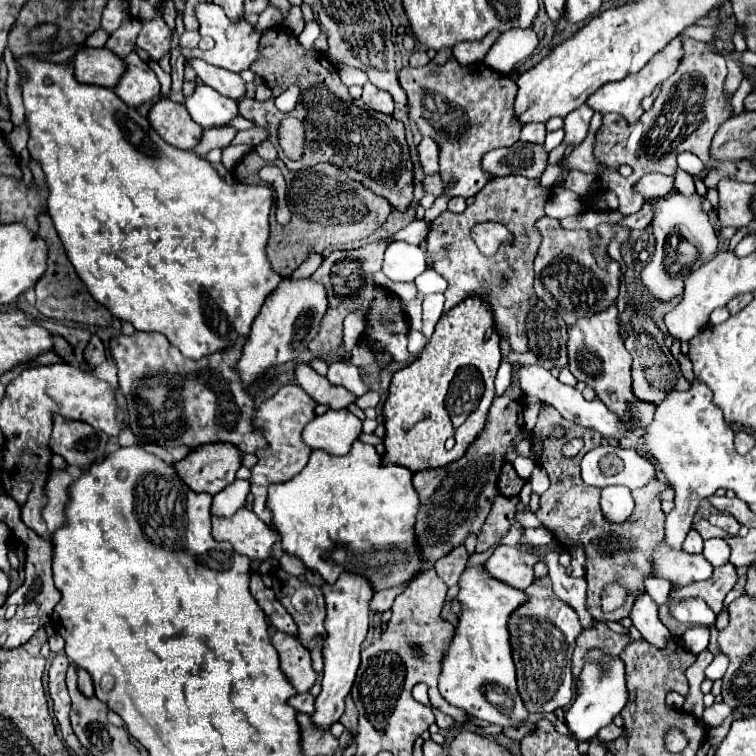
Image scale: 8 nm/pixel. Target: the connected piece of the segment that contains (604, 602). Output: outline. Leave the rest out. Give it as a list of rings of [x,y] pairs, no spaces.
[[[611,583],[604,589],[601,598],[601,608],[603,612],[611,612],[620,608],[627,597],[628,590],[625,586]]]

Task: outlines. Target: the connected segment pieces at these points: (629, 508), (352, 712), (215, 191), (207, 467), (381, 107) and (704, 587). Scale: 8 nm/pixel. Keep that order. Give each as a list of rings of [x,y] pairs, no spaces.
[[[605,486],[601,490],[601,508],[611,522],[625,522],[633,512],[633,498],[625,486]]]
[[[351,696],[345,698],[345,712],[343,712],[343,716],[341,716],[341,722],[343,722],[343,726],[345,726],[347,730],[353,732],[353,736],[357,734],[357,708],[355,708]]]
[[[21,56],[17,62],[27,70],[27,80],[21,80],[23,88],[23,102],[25,102],[25,118],[29,124],[29,154],[41,164],[45,172],[45,180],[49,186],[49,214],[53,218],[55,230],[67,250],[67,256],[71,264],[77,268],[79,278],[85,282],[89,294],[107,310],[123,320],[131,322],[135,330],[151,330],[161,332],[167,336],[167,340],[179,348],[179,352],[185,358],[199,360],[203,356],[209,356],[213,352],[227,350],[237,342],[239,336],[249,336],[251,324],[255,316],[259,314],[265,298],[275,290],[275,286],[283,280],[273,268],[265,254],[267,240],[269,240],[269,212],[273,208],[273,190],[269,186],[249,186],[249,184],[227,184],[217,170],[201,156],[197,156],[191,150],[179,150],[175,146],[169,146],[165,140],[155,134],[155,130],[149,126],[147,118],[139,116],[135,108],[127,106],[119,96],[115,96],[113,90],[81,84],[73,76],[73,66],[67,64],[51,64],[43,60],[35,60],[35,56]]]
[[[215,442],[215,444],[201,444],[191,450],[187,458],[181,462],[173,462],[173,468],[177,470],[177,476],[195,492],[209,492],[217,494],[225,486],[229,486],[235,480],[235,472],[241,468],[241,452],[233,444]]]
[[[367,82],[367,84],[363,86],[363,96],[361,96],[361,100],[363,100],[369,108],[373,108],[373,110],[377,110],[377,112],[393,114],[393,98],[391,98],[391,94],[385,92],[385,90],[381,90],[381,88],[377,88],[377,86],[373,86],[371,82]]]
[[[725,564],[725,566],[719,566],[715,568],[713,576],[705,582],[695,582],[695,584],[689,584],[689,586],[683,586],[683,588],[677,588],[673,590],[673,598],[703,598],[711,610],[715,614],[719,614],[723,610],[723,600],[725,596],[729,594],[729,590],[735,586],[737,582],[737,570],[733,564]]]

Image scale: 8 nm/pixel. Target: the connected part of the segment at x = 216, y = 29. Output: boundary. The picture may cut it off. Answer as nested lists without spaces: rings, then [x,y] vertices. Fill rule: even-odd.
[[[205,2],[197,6],[197,20],[200,25],[199,33],[211,36],[215,40],[215,48],[201,53],[192,53],[192,50],[184,48],[182,49],[182,54],[186,59],[197,57],[209,62],[209,64],[213,64],[213,66],[225,68],[229,72],[243,72],[259,58],[259,40],[261,40],[265,30],[255,32],[253,26],[249,22],[245,22],[245,20],[241,20],[239,24],[231,24],[231,20],[225,16],[221,6],[205,4]]]

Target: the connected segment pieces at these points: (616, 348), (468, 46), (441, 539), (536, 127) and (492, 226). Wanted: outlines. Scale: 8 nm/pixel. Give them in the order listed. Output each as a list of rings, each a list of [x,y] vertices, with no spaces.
[[[615,302],[609,310],[593,314],[589,318],[579,318],[573,326],[569,326],[569,370],[577,380],[591,386],[597,392],[597,398],[601,398],[609,406],[609,410],[617,412],[623,420],[635,426],[635,430],[627,438],[623,438],[619,446],[643,450],[643,428],[653,420],[655,404],[641,402],[631,392],[631,354],[623,346],[617,314],[619,310]]]
[[[499,32],[487,34],[483,40],[479,42],[459,42],[457,46],[453,46],[453,56],[461,62],[461,64],[473,64],[473,62],[481,62],[485,58],[485,54],[489,52],[489,48],[495,44],[495,40],[499,38]]]
[[[511,384],[511,388],[501,398],[493,400],[493,404],[489,408],[489,418],[485,422],[485,430],[481,430],[481,434],[477,434],[473,444],[469,446],[469,450],[457,462],[451,462],[449,466],[441,466],[441,468],[433,468],[433,470],[423,470],[413,476],[413,484],[421,498],[421,512],[417,516],[415,532],[417,532],[417,542],[423,552],[423,558],[429,562],[427,568],[433,568],[433,564],[441,556],[445,556],[451,548],[463,544],[469,534],[479,534],[479,530],[491,510],[493,498],[499,492],[497,476],[501,472],[501,464],[505,462],[505,450],[521,428],[523,428],[523,394],[515,384]]]
[[[531,122],[529,126],[523,126],[523,130],[521,130],[521,142],[543,144],[543,140],[545,140],[545,124]]]
[[[485,222],[485,224],[477,224],[473,228],[473,240],[475,244],[479,246],[479,250],[485,254],[485,256],[491,256],[497,252],[499,244],[503,240],[509,240],[511,238],[511,232],[503,226],[503,224],[495,224],[495,222]]]

